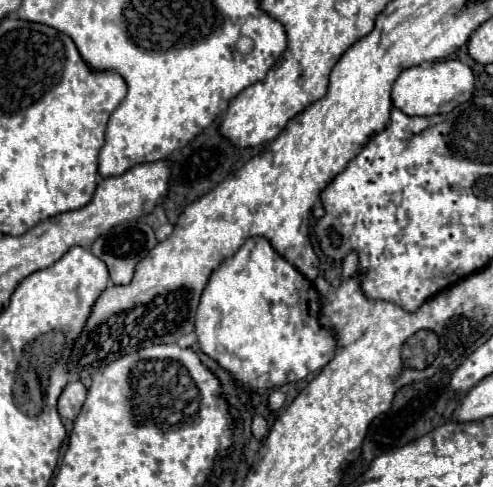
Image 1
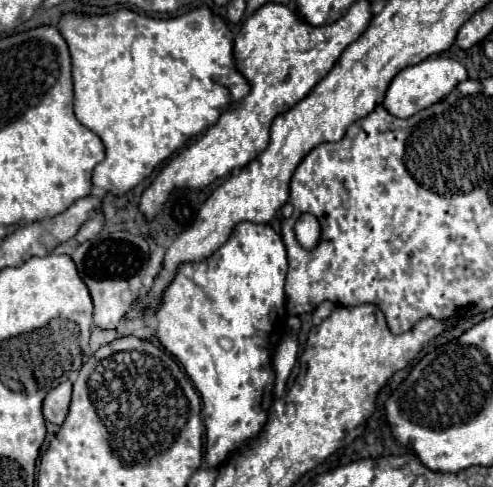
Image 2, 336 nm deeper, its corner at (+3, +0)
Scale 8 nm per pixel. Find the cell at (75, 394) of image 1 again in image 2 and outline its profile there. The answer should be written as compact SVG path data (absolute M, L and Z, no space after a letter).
M65 381L51 389L43 401L43 415L55 425L63 425L71 405L71 381Z

